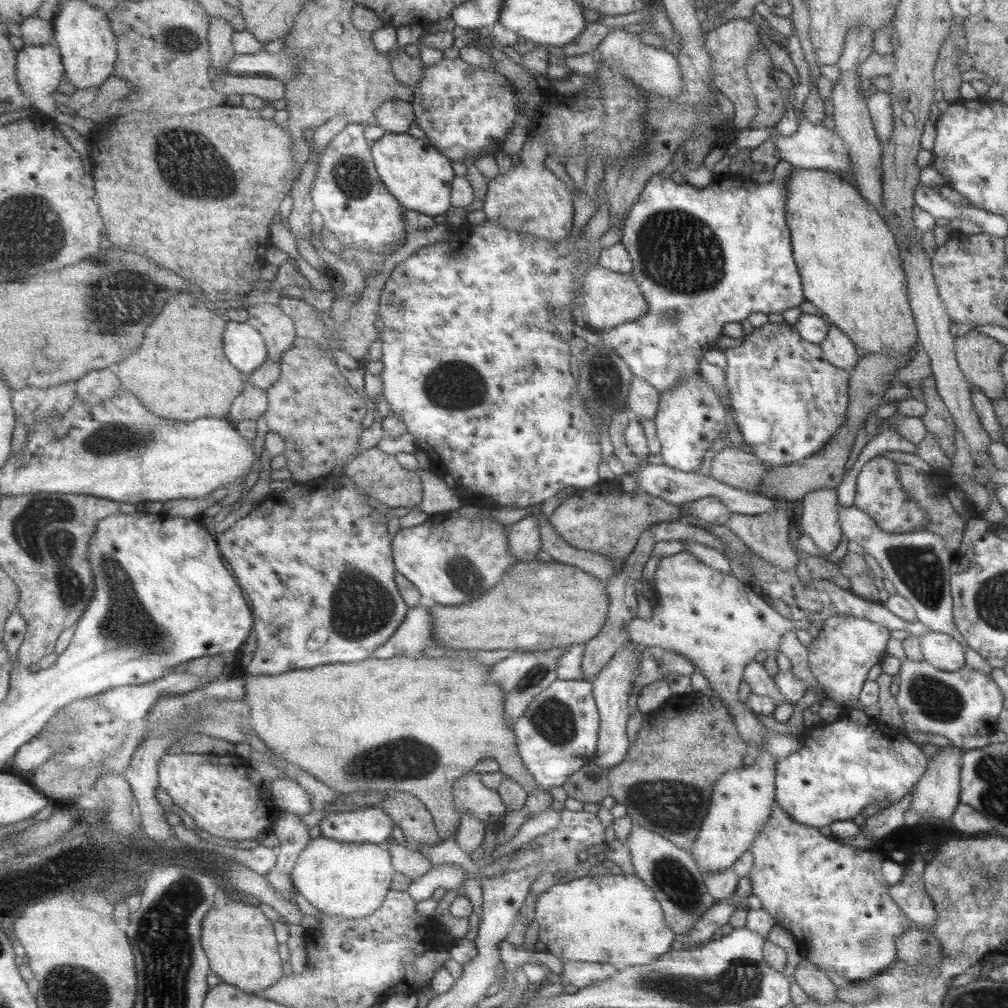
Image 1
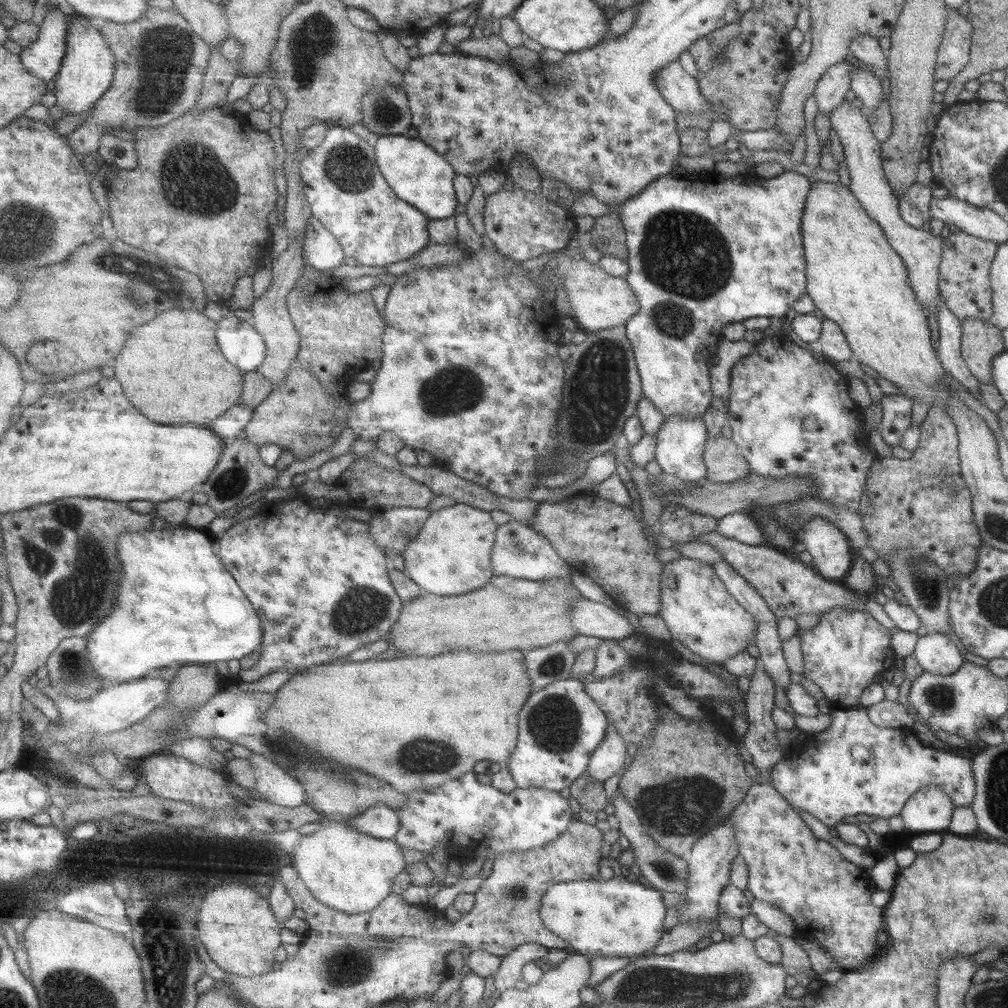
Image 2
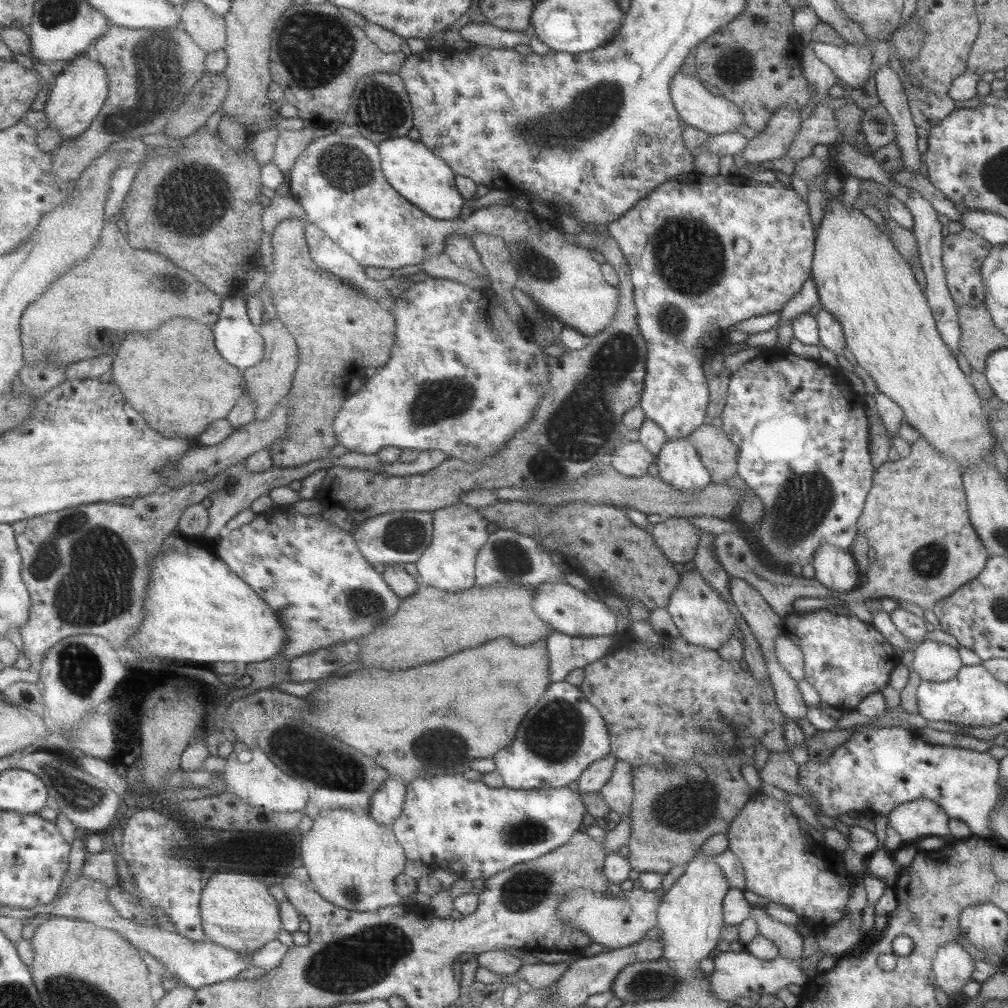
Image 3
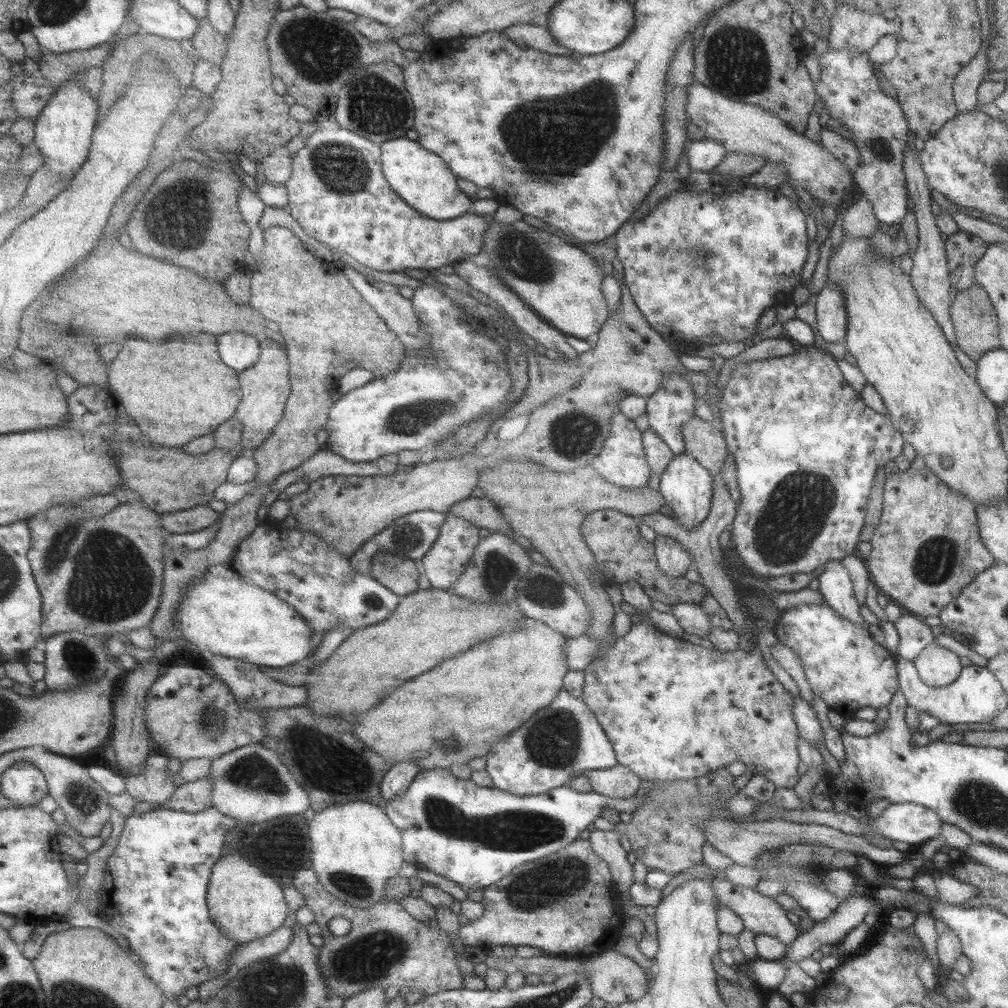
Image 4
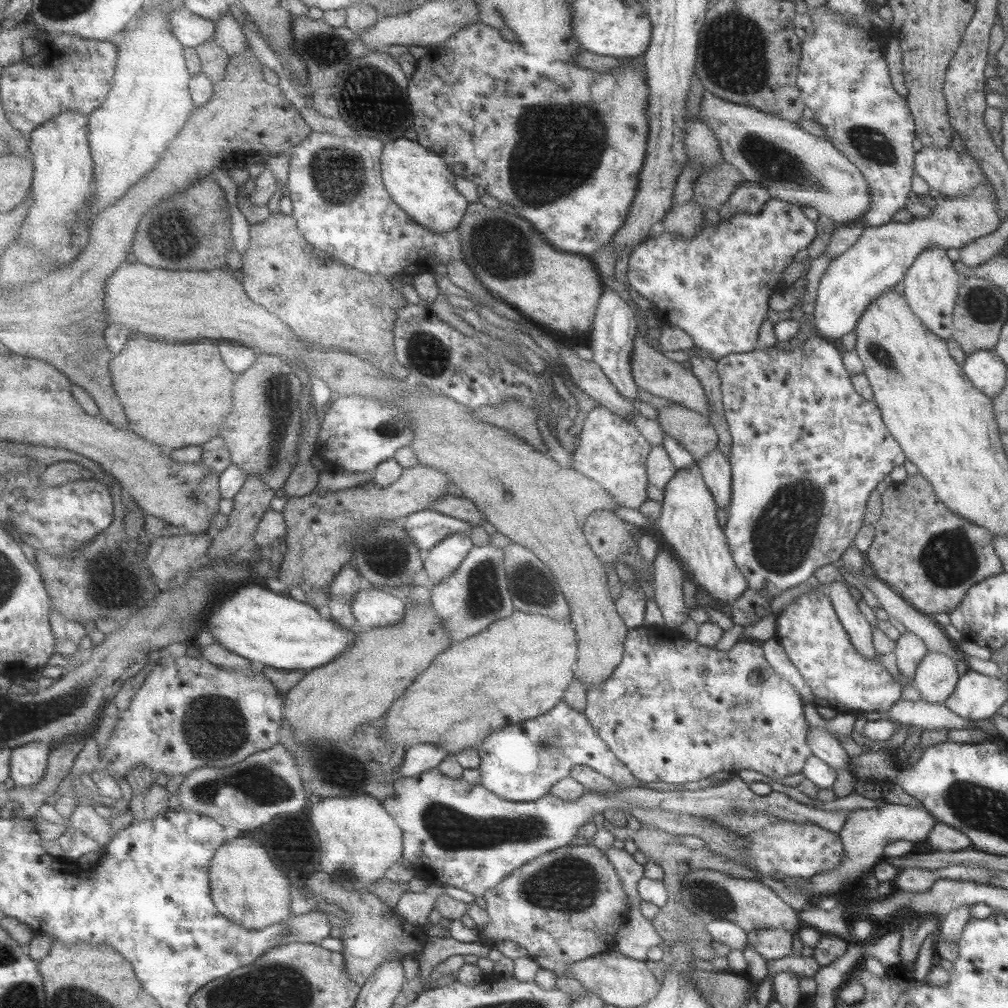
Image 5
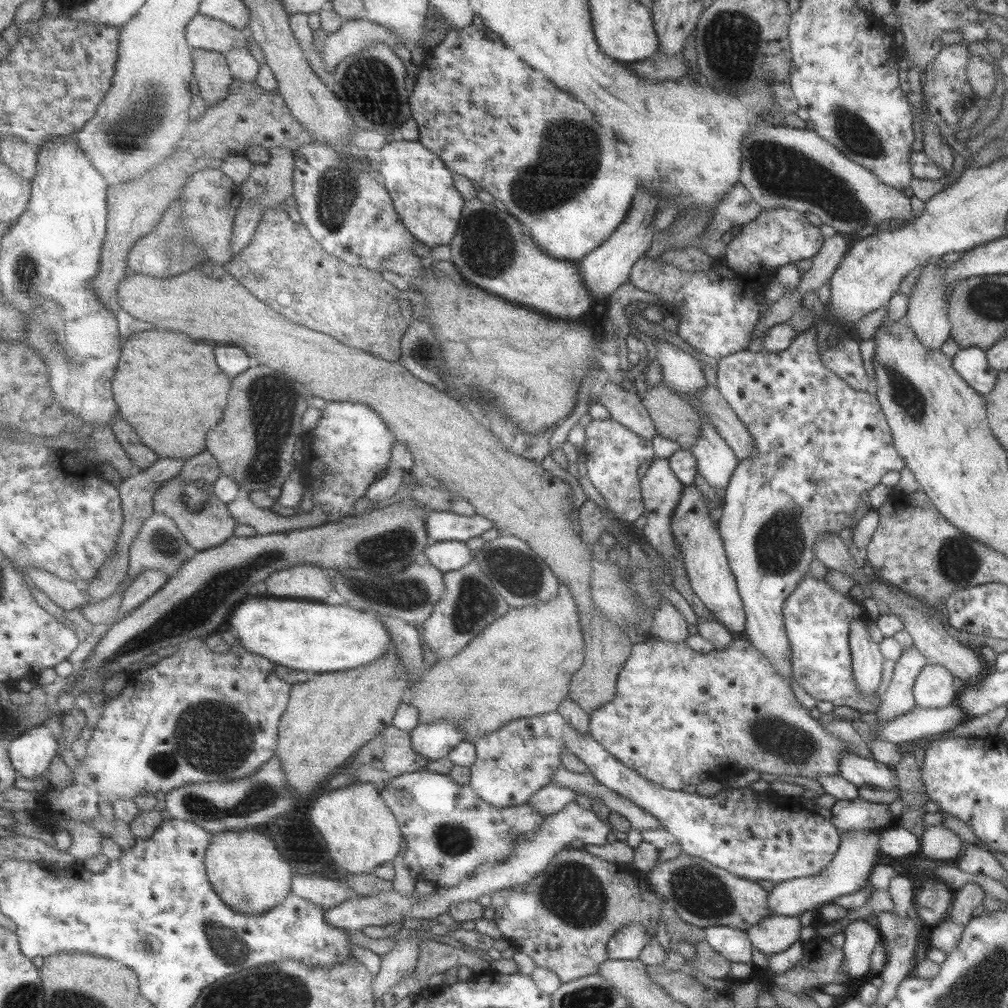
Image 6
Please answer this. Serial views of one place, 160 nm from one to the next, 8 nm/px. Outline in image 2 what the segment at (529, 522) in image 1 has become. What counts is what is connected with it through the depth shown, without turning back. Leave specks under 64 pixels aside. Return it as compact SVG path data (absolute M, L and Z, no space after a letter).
M514 520L500 526L496 546L493 549L493 564L497 575L507 575L529 580L569 579L569 567L552 542L527 523Z

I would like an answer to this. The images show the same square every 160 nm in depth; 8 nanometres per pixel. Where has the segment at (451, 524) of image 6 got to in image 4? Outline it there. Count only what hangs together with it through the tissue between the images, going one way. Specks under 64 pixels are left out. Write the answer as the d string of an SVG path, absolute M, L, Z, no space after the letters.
M419 510L419 512L407 514L407 516L401 516L389 528L377 533L365 542L359 550L356 550L355 554L351 556L352 563L358 571L369 575L372 572L372 567L375 566L374 558L384 550L421 562L439 538L441 528L447 522L447 518L449 518L447 513L435 512L435 510Z

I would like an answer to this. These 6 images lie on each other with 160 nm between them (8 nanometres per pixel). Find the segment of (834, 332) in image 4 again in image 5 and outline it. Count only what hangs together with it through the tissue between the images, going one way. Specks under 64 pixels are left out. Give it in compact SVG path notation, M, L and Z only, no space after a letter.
M986 180L984 184L976 186L969 194L958 194L957 196L941 196L937 199L937 205L932 208L930 216L925 218L913 218L911 222L900 223L891 221L881 226L866 226L861 236L835 259L827 265L818 283L812 316L816 332L824 339L837 343L838 340L851 332L856 325L858 316L862 310L878 295L885 292L888 288L893 288L899 280L903 280L905 271L921 254L925 248L937 245L943 250L961 249L964 244L970 243L973 239L985 236L993 232L1001 222L996 206L996 196L992 184Z

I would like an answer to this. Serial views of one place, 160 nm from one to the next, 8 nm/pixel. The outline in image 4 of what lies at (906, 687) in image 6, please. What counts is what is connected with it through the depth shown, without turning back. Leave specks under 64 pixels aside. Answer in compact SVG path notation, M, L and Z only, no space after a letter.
M903 611L899 618L896 618L892 625L898 632L897 655L912 661L925 646L934 641L934 635L922 618Z

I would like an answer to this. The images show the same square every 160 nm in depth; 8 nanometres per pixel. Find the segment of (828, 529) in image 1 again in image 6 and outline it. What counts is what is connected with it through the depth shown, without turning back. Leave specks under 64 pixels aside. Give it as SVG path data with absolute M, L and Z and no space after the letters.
M851 619L848 629L854 681L863 696L870 695L876 692L881 680L881 664L884 658L861 619Z

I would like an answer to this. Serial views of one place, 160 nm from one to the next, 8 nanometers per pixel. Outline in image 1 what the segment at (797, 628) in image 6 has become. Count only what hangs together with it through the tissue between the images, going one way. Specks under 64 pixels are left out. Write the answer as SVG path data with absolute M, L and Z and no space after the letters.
M834 614L820 624L818 637L808 646L808 663L826 698L841 704L858 698L861 685L873 664L879 664L886 650L889 630L863 618Z

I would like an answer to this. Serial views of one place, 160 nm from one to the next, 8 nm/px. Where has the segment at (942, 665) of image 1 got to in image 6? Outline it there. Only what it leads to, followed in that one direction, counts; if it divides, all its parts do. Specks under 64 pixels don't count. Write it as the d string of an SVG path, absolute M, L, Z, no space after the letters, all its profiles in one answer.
M925 663L912 686L916 706L921 708L943 708L957 698L953 675L938 664Z

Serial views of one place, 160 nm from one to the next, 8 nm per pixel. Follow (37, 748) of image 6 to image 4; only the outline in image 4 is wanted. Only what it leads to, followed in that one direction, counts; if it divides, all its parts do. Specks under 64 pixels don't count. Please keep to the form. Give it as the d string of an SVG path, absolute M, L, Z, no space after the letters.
M20 762L2 774L3 793L16 806L39 806L51 794L48 778L36 764Z

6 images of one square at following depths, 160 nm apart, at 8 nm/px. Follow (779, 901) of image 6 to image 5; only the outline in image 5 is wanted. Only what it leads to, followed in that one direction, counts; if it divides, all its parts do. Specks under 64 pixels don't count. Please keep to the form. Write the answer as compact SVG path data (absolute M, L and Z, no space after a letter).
M885 803L876 809L853 809L847 813L845 822L838 832L841 844L844 848L844 859L833 870L820 872L805 879L805 884L799 889L791 888L792 893L810 905L813 900L821 895L833 895L845 884L861 885L860 879L866 872L873 870L873 866L881 861L884 846L888 841L908 840L914 844L925 841L933 828L936 820L922 807L914 807L903 804Z

